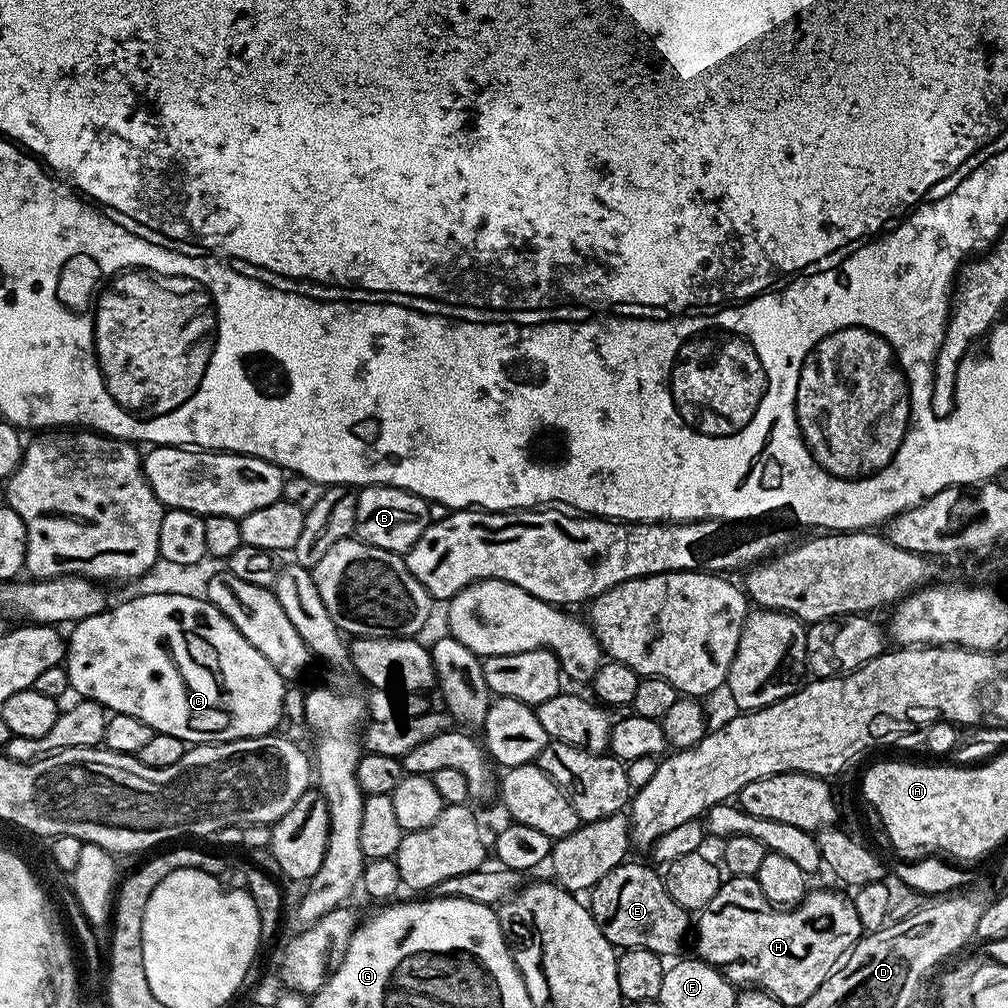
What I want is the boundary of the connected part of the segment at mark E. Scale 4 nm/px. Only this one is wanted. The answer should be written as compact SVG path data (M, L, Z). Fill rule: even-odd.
M625 862L620 864L606 878L602 878L596 885L590 889L592 904L590 911L592 917L596 919L596 925L602 930L602 934L611 942L612 947L617 950L626 948L645 948L651 952L656 952L662 958L675 957L680 947L684 944L684 939L690 936L690 913L687 908L678 906L674 898L664 888L664 882L661 873L655 867L647 868L644 864L631 864Z

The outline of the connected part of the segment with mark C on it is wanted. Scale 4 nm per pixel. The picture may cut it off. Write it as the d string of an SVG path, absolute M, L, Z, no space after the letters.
M148 592L145 596L136 596L133 600L124 600L121 604L105 607L104 611L94 614L85 620L75 621L72 637L69 635L66 640L66 669L68 673L68 683L71 691L77 692L77 697L85 700L95 700L97 704L103 706L109 713L130 714L146 726L150 726L153 733L161 732L170 734L174 738L183 740L185 745L195 746L198 744L221 744L227 740L241 740L251 736L266 736L277 731L276 723L280 720L280 715L284 712L284 687L286 681L284 677L266 662L266 658L222 614L215 608L207 598L200 600L196 596L183 596L180 592Z

